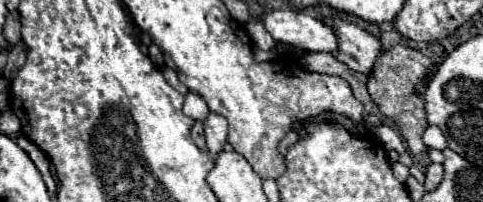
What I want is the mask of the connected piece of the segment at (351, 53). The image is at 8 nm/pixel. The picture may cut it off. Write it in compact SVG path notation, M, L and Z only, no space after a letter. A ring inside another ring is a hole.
M323 17L323 23L327 23L327 27L331 27L339 39L339 47L333 53L335 59L357 73L369 75L377 55L381 53L379 39L339 17Z

